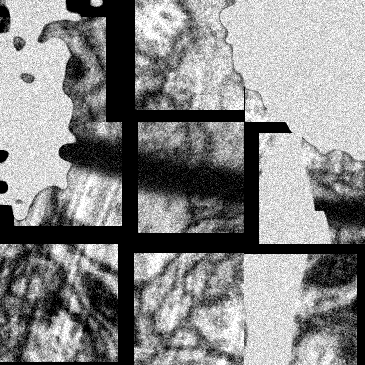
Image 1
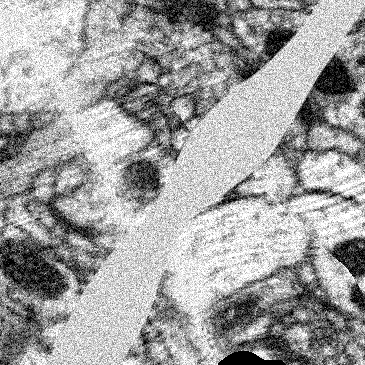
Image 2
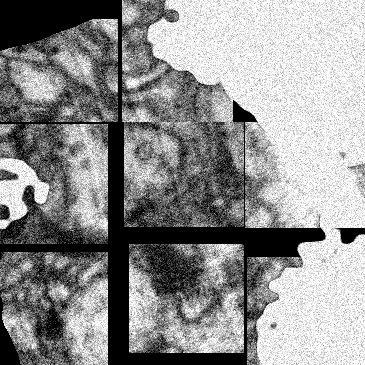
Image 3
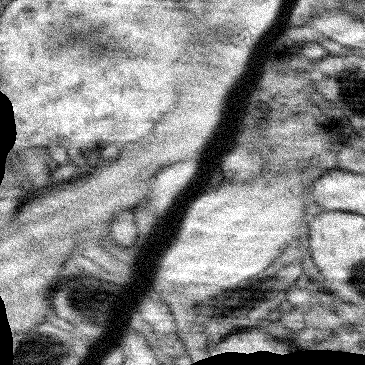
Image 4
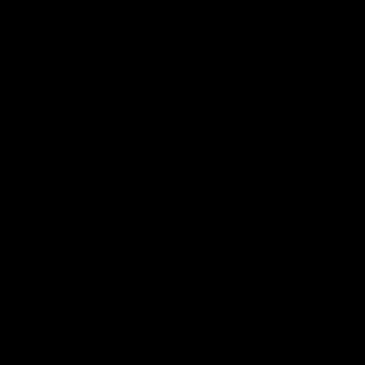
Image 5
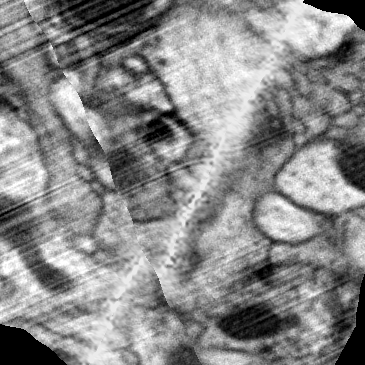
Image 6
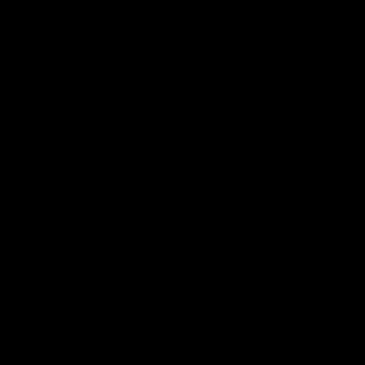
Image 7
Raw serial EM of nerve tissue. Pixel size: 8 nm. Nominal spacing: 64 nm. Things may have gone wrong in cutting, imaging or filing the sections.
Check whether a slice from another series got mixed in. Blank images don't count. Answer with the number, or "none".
3

